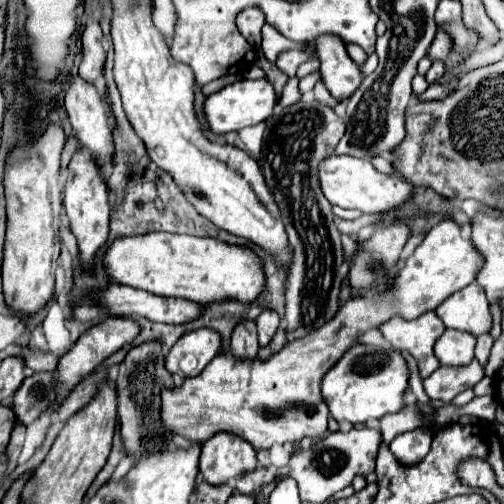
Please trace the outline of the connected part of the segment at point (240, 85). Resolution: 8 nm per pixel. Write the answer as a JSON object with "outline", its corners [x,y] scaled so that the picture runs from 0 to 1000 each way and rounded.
{"outline":[[[518,155],[518,159],[474,159],[454,171],[446,171],[435,183],[423,183],[403,202],[403,226],[411,238],[411,250],[423,266],[446,266],[446,262],[470,262],[490,250],[506,250],[522,238],[530,238],[550,206],[542,171]]]}

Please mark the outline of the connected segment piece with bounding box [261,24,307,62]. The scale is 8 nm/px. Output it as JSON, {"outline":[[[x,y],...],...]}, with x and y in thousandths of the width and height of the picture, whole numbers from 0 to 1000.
{"outline":[[[534,48],[522,52],[522,87],[518,87],[518,103],[526,107],[526,115],[534,123],[546,123],[550,111],[565,99],[605,99],[605,83],[577,83],[565,79],[565,71],[558,71],[546,56],[534,56]]]}

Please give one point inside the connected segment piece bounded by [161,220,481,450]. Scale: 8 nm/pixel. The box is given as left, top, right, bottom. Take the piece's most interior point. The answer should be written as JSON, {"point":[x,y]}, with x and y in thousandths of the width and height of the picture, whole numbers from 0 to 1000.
{"point":[552,796]}

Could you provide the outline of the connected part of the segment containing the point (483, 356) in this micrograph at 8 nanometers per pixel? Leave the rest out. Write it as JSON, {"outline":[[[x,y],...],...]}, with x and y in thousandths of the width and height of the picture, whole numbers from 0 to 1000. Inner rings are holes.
{"outline":[[[970,663],[954,667],[954,675],[946,675],[946,687],[942,687],[942,710],[950,714],[950,722],[954,722],[958,730],[966,726],[966,714],[970,714],[974,687],[978,687],[978,671],[974,671]]]}

